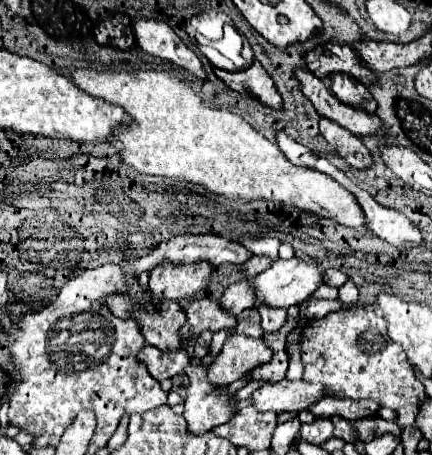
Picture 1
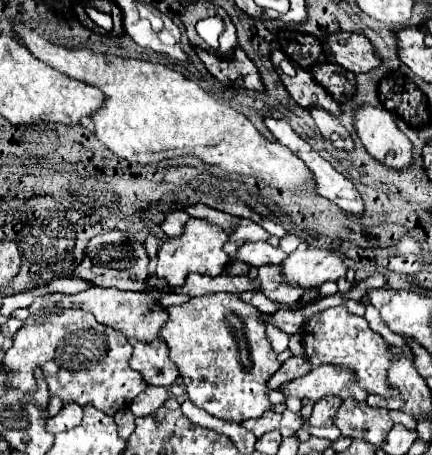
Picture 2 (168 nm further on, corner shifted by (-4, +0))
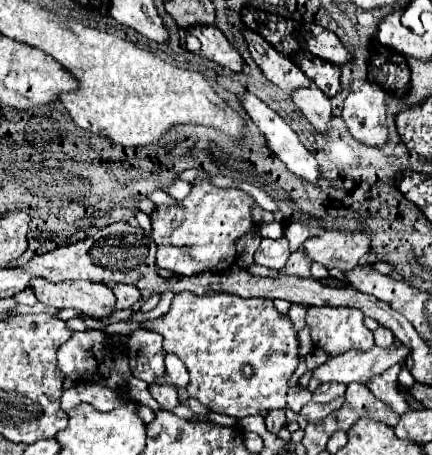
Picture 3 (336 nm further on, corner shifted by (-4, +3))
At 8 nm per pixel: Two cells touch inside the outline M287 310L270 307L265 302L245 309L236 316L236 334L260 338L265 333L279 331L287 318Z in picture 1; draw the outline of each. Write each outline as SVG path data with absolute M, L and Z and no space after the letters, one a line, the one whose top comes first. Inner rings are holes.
M265 302L256 305L261 316L261 325L265 333L279 331L287 318L287 310L270 307Z
M257 306L245 309L236 316L238 325L236 325L236 334L249 335L250 337L260 338L265 335L264 328L261 325L261 316Z

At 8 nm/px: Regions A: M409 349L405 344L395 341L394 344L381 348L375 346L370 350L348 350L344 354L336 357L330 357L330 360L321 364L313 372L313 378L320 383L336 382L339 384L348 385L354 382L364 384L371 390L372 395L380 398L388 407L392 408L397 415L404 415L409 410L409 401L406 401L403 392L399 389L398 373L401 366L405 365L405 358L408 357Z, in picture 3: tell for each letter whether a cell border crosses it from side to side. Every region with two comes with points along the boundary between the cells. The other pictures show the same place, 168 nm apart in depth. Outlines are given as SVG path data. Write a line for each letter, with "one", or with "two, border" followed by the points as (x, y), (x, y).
A: two, border (404, 361), (399, 361), (378, 375), (374, 375), (364, 384)

